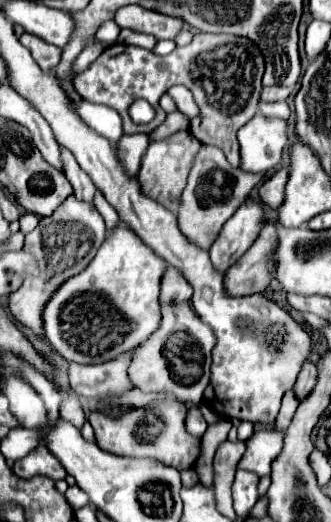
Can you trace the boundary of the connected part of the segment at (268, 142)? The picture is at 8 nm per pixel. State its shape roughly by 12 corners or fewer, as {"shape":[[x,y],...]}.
{"shape":[[256,115],[238,131],[240,169],[266,173],[288,143],[286,121]]}

